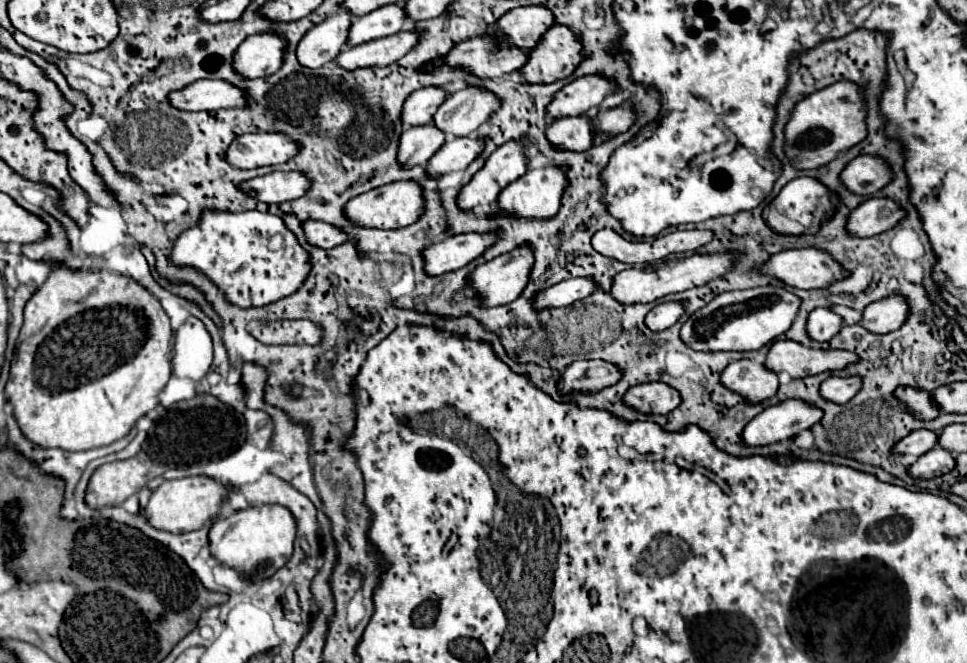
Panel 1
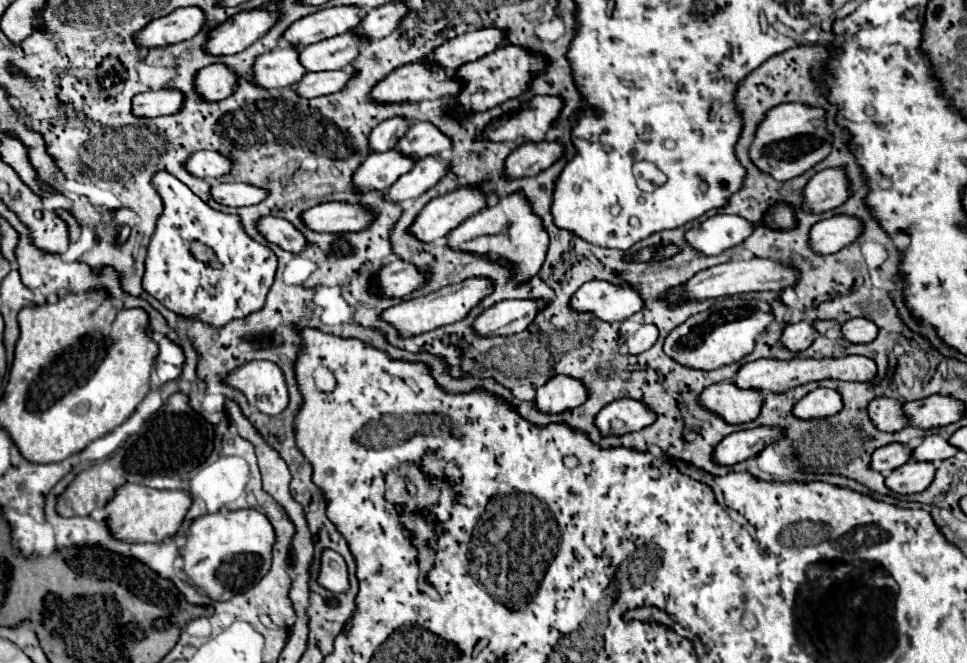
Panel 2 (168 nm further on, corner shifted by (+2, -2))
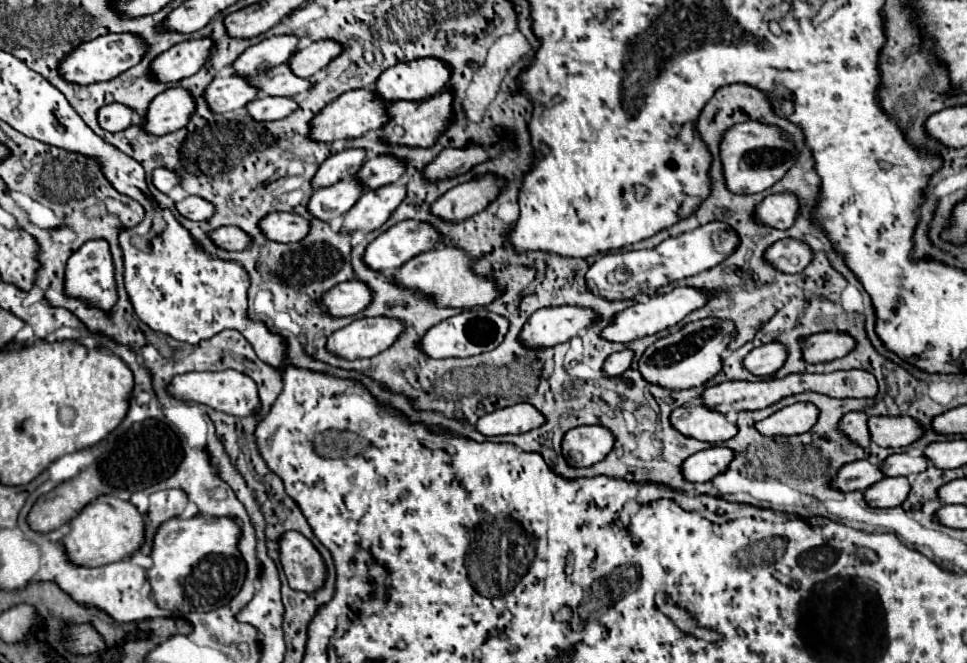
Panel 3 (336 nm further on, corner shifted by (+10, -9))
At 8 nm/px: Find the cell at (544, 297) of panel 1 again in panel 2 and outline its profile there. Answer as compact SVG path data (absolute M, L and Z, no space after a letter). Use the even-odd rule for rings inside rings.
M503 300L481 312L471 328L477 336L513 336L523 332L543 308L543 300Z

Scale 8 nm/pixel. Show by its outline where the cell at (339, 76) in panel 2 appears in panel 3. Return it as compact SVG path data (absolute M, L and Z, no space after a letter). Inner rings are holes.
M261 95L253 103L249 103L247 111L257 121L273 121L273 119L283 119L283 117L291 115L297 107L299 107L299 103L293 97Z

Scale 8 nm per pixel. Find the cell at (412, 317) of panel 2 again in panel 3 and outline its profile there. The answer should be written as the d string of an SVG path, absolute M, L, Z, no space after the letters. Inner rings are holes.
M363 317L335 331L327 347L345 359L375 357L389 349L403 331L405 323L397 317Z

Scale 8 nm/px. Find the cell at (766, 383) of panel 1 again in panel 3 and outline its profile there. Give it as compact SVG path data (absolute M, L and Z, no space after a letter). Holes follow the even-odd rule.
M701 403L675 409L671 415L671 423L683 435L711 443L723 443L733 435L737 435L737 425L731 423L727 415L709 409Z

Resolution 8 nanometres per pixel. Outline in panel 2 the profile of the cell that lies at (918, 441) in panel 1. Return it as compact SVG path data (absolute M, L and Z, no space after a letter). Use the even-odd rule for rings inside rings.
M889 444L889 446L883 446L883 448L877 448L871 456L871 468L875 472L881 472L881 474L889 474L893 472L895 468L903 466L905 462L909 462L911 458L911 450L909 446L903 446L903 444Z

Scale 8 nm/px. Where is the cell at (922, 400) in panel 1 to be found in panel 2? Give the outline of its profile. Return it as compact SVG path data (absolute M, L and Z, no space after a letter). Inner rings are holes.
M891 398L871 400L867 412L869 412L869 418L873 420L873 426L881 432L899 432L909 424L909 420L901 410L901 402Z

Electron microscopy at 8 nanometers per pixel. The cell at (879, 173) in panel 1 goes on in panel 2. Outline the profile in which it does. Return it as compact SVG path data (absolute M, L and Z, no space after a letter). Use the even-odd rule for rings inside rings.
M829 168L817 172L803 188L801 208L811 214L821 214L841 206L849 196L843 168Z

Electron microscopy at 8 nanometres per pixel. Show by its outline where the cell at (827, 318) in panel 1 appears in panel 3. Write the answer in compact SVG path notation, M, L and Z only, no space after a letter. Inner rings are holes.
M771 341L771 343L765 343L751 351L745 357L745 367L755 375L765 377L765 375L773 375L777 369L781 369L785 359L787 359L787 347L779 341Z

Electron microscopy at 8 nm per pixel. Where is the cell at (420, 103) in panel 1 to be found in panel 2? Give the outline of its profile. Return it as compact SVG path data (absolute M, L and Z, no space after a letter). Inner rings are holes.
M391 118L381 122L369 134L369 154L373 152L387 152L389 148L397 146L397 140L407 132L407 124L403 118Z

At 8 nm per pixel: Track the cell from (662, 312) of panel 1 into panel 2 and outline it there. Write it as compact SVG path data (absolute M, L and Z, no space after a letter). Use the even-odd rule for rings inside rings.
M643 324L635 334L631 334L627 338L627 352L635 356L635 354L641 354L641 352L649 350L655 344L657 336L659 336L659 332L653 324Z

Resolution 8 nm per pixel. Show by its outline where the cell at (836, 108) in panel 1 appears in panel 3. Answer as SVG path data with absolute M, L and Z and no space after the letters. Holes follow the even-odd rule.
M745 121L733 125L721 143L721 161L727 179L727 187L733 193L761 193L773 187L783 175L797 163L799 151L785 131L777 125L767 125L759 121Z

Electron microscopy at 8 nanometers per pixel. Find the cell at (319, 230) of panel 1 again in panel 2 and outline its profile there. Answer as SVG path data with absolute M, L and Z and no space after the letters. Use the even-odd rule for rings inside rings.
M259 218L257 220L257 232L265 236L267 242L281 246L289 252L301 252L305 248L305 238L299 230L293 228L287 220L281 218Z

